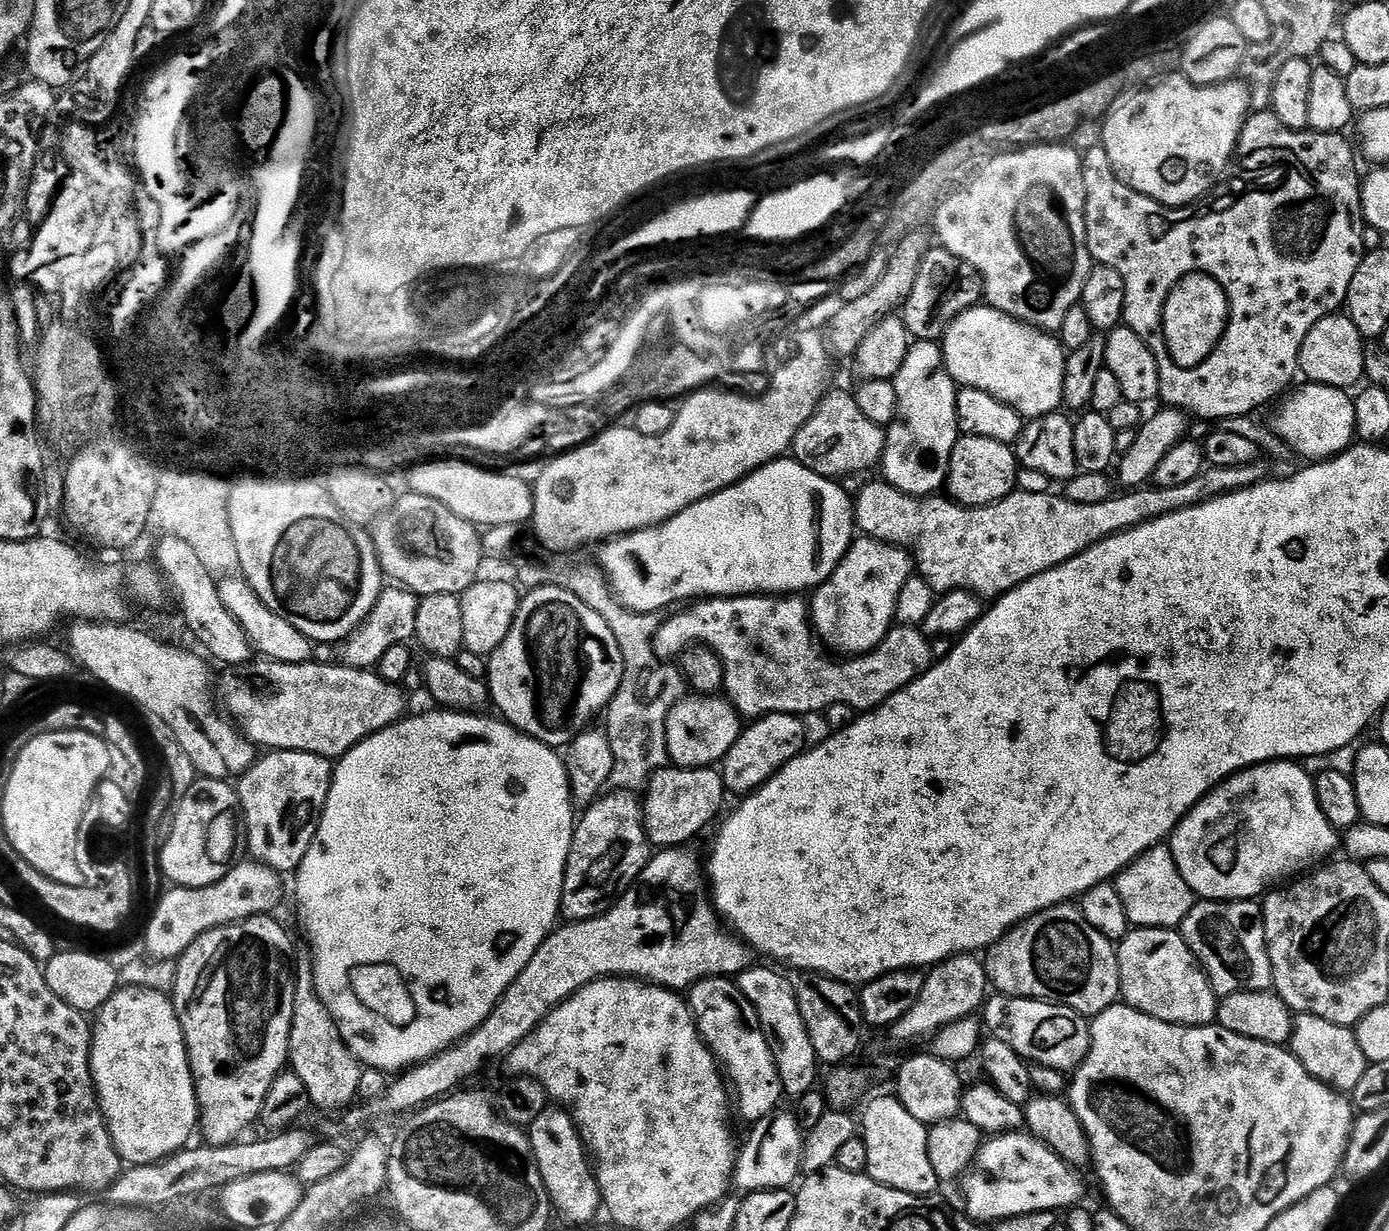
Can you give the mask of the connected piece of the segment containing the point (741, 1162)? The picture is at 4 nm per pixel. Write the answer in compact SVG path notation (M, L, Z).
M777 1110L751 1125L752 1133L744 1145L739 1145L732 1166L730 1184L740 1194L769 1192L775 1188L791 1189L801 1179L804 1167L805 1133L796 1121L795 1111Z

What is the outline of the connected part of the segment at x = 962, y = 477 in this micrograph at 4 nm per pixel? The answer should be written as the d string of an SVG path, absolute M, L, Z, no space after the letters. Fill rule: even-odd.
M961 435L950 458L946 492L957 504L963 504L966 508L981 508L1017 491L1017 471L1016 454L1009 445L994 442L994 438Z

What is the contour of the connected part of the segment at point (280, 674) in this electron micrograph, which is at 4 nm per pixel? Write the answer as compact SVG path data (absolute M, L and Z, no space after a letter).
M263 658L253 659L247 664L233 664L223 669L224 673L214 680L214 696L216 700L229 712L231 723L242 733L245 740L253 745L261 744L264 750L279 750L282 752L309 752L324 756L327 760L335 761L337 758L345 756L358 742L362 742L366 737L374 735L378 730L390 726L395 720L401 719L405 715L404 696L401 685L386 682L375 671L363 668L345 668L343 664L329 662L329 664L316 664L309 662L306 664L283 664L277 660L266 660Z

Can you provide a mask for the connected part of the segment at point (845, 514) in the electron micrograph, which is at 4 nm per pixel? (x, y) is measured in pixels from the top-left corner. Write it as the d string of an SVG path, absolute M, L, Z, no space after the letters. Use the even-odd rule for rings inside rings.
M795 458L772 460L737 484L686 506L666 522L609 539L600 552L599 571L624 607L645 614L660 614L663 608L697 598L807 593L807 588L815 590L828 581L857 531L853 497L836 484L835 479L814 474Z

